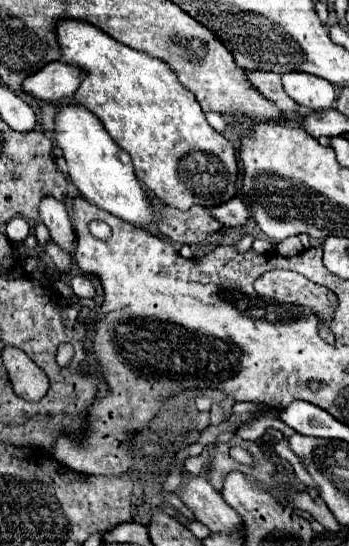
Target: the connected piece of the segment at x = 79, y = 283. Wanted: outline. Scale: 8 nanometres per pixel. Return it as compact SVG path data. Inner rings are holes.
M74 276L74 278L70 280L70 288L74 290L74 294L76 294L78 298L94 298L94 296L96 296L96 286L94 286L94 282L92 282L90 278L86 278L86 276Z

